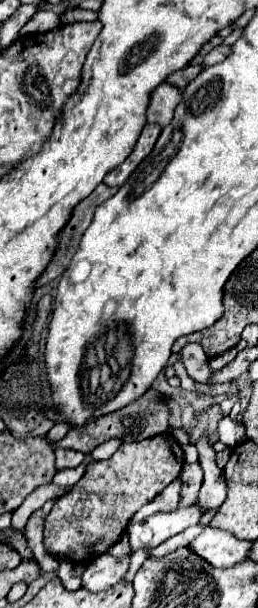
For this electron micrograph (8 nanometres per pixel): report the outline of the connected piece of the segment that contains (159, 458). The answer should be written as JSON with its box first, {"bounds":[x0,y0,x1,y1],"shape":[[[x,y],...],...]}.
{"bounds":[44,434,182,564],"shape":[[[160,434],[142,442],[128,442],[122,444],[108,460],[92,460],[86,466],[84,476],[72,486],[72,490],[60,496],[44,522],[44,548],[48,554],[56,558],[70,560],[74,564],[96,560],[100,554],[106,554],[118,538],[126,532],[130,518],[136,514],[140,506],[150,502],[156,494],[164,490],[174,478],[180,476],[182,470],[182,448],[176,438],[168,434]]]}

